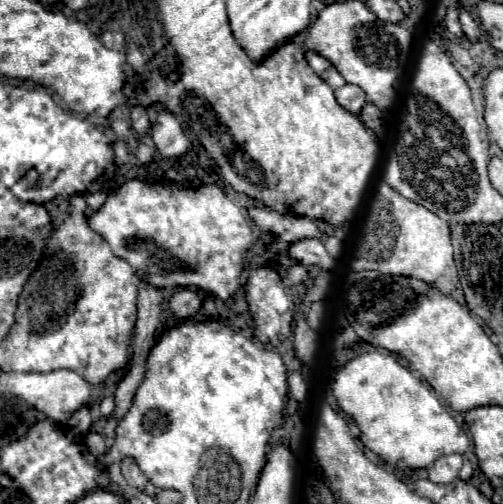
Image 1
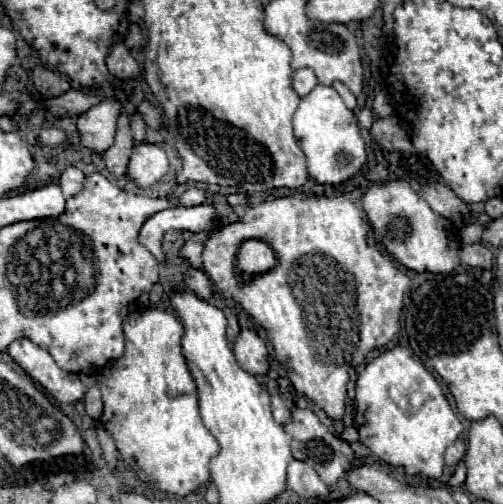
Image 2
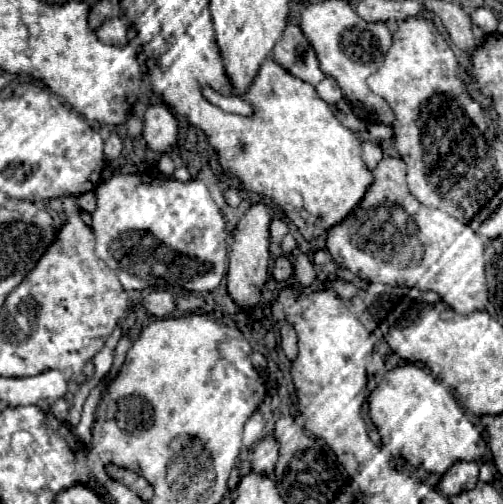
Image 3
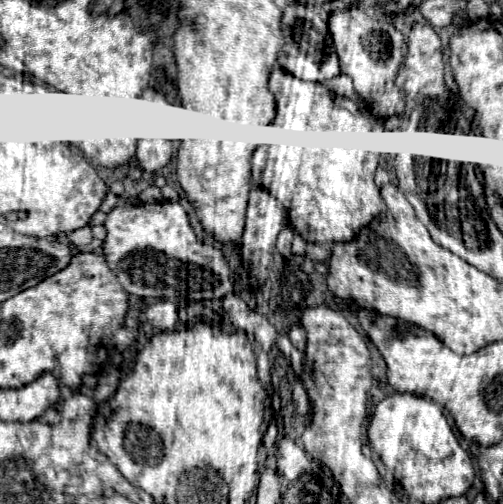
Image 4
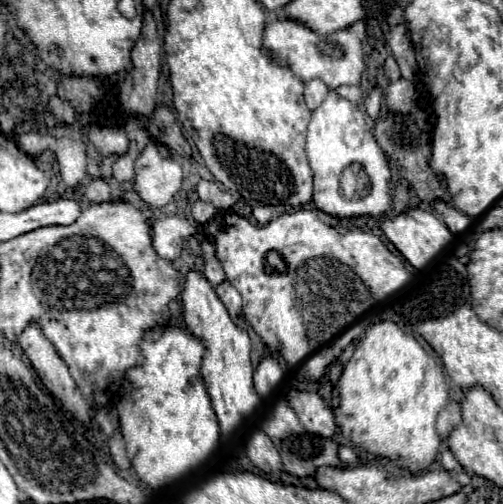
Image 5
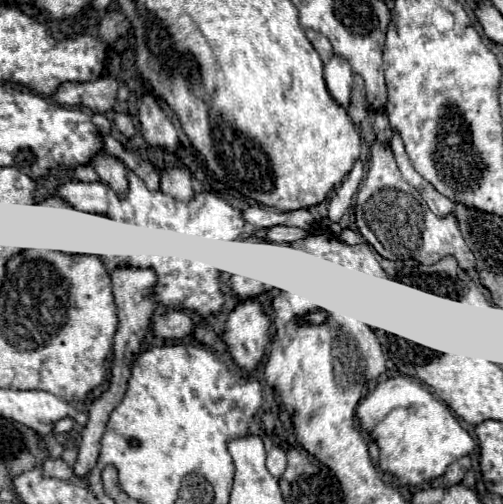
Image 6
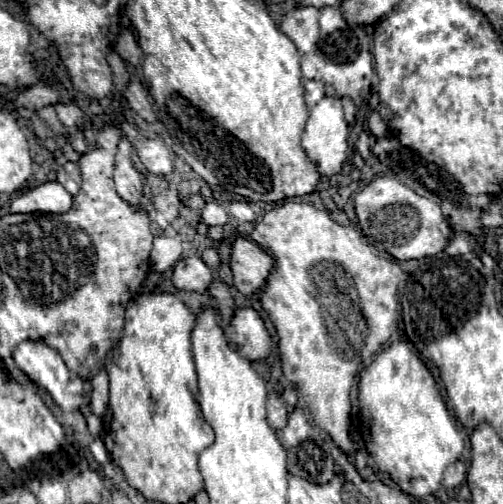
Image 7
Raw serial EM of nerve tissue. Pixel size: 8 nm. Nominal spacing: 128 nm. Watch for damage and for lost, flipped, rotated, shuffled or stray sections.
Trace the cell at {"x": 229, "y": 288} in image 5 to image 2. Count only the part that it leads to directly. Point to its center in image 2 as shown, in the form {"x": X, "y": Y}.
{"x": 197, "y": 280}

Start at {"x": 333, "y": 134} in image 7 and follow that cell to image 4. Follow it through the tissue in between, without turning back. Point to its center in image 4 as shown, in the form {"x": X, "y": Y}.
{"x": 341, "y": 85}

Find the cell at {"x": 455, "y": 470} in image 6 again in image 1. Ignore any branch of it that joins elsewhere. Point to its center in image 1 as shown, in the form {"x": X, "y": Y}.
{"x": 446, "y": 471}

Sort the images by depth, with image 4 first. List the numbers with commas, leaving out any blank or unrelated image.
4, 3, 1, 6, 7, 2, 5

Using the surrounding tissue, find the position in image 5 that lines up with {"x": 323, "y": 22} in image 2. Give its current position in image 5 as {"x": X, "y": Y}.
{"x": 336, "y": 28}

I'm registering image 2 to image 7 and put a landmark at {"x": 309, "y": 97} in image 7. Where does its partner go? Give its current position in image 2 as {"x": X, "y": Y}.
{"x": 303, "y": 83}

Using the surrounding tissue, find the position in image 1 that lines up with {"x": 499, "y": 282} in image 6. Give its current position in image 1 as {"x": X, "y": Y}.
{"x": 476, "y": 285}

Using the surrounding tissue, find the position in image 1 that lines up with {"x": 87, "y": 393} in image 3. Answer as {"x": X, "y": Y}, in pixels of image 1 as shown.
{"x": 107, "y": 398}

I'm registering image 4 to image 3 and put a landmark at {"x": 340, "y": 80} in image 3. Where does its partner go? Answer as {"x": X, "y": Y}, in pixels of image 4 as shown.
{"x": 352, "y": 77}

